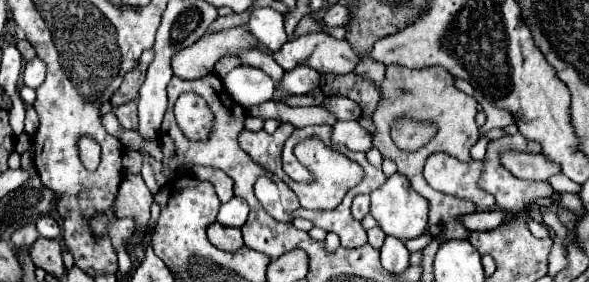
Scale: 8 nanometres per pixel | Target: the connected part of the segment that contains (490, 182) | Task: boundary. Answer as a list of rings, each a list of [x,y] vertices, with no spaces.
[[[520,133],[516,135],[508,135],[508,137],[502,137],[502,139],[496,139],[488,145],[488,153],[484,157],[486,161],[486,169],[484,169],[484,175],[480,179],[480,187],[488,193],[494,195],[496,203],[506,211],[506,213],[514,213],[514,215],[522,215],[526,213],[528,209],[534,209],[536,207],[536,199],[538,197],[550,197],[554,193],[554,189],[550,187],[550,183],[538,183],[538,181],[522,181],[522,179],[516,179],[510,171],[506,171],[502,165],[500,165],[500,159],[498,159],[498,153],[502,149],[514,149],[514,151],[532,151],[532,153],[538,153],[542,151],[540,149],[540,143],[536,141],[530,141],[530,139],[524,139]]]

